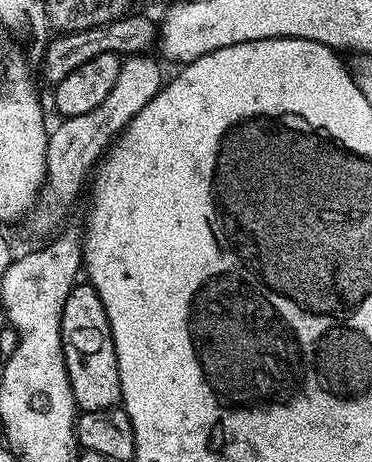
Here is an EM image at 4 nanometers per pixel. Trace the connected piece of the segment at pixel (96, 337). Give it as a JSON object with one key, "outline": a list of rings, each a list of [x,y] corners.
{"outline":[[[88,282],[74,284],[71,294],[67,294],[67,302],[63,302],[61,345],[67,366],[67,378],[71,382],[78,409],[81,412],[90,412],[118,407],[121,404],[121,383],[115,342],[107,310],[93,285]]]}

